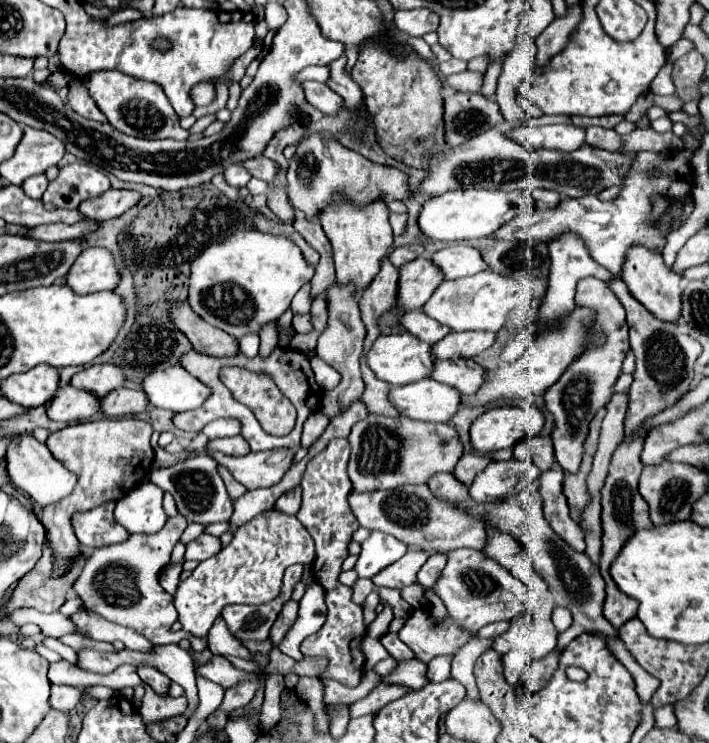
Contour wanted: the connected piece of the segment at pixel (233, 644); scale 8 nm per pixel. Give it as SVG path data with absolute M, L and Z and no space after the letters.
M216 618L216 622L212 624L212 630L208 632L208 648L214 654L230 654L230 656L240 656L240 658L250 658L250 652L240 644L240 640L236 640L226 622L222 618Z

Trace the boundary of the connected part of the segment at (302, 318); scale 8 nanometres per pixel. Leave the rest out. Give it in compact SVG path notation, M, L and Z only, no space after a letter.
M296 314L292 320L292 326L296 332L310 332L312 324L310 324L310 316L308 314Z

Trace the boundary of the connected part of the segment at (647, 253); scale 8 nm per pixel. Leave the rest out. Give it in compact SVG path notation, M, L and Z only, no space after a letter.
M634 246L632 250L628 250L628 254L624 258L620 278L624 280L624 284L628 286L632 296L638 302L642 302L652 314L656 314L656 318L668 320L668 322L678 322L678 318L680 318L680 294L682 294L680 276L664 264L662 254L656 254L654 250L648 250L646 246Z

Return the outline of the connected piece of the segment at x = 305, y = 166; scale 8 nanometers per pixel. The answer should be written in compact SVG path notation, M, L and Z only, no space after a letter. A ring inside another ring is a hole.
M330 132L310 134L308 138L302 138L296 144L296 154L292 156L288 168L290 204L296 210L304 212L308 218L314 218L324 206L330 204L330 196L336 190L346 192L356 204L366 204L376 198L404 200L408 196L408 184L404 172L366 160L358 152L342 146Z

